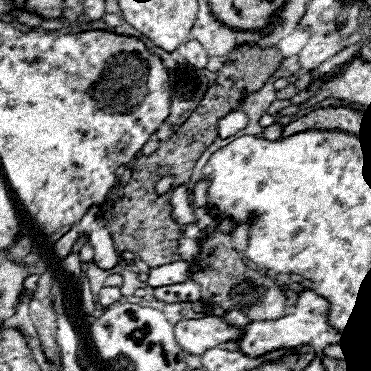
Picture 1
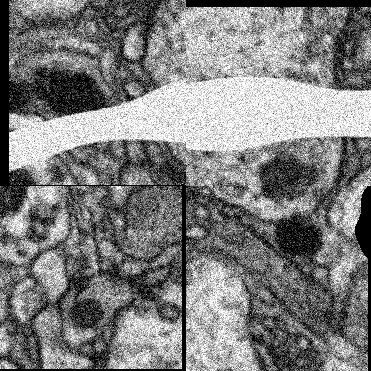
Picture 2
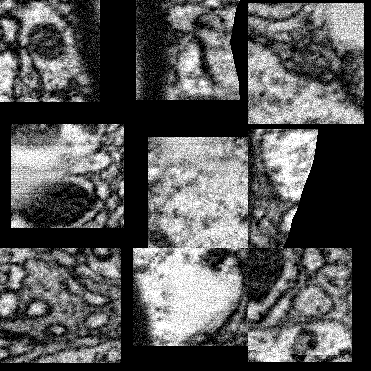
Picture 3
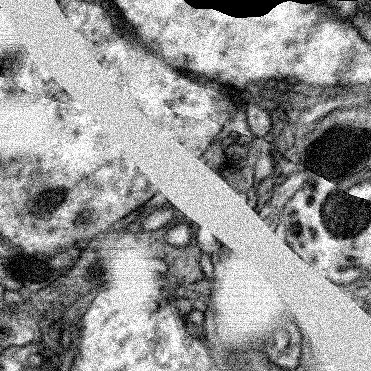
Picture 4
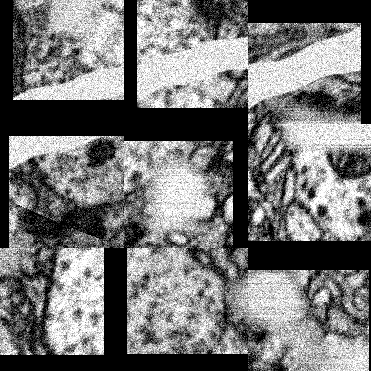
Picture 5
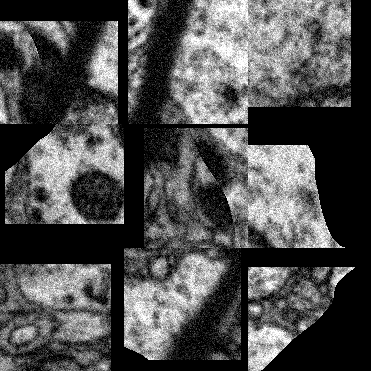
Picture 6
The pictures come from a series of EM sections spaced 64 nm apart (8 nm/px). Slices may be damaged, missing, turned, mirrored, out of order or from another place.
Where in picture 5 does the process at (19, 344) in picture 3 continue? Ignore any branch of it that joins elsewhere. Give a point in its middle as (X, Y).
(203, 158)

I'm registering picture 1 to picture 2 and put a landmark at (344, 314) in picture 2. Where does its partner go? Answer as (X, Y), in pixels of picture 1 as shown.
(253, 44)

